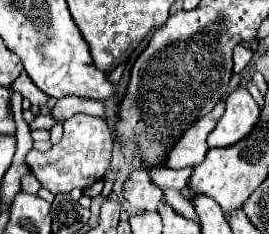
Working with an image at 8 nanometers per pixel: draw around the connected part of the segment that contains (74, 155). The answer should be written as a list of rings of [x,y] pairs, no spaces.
[[[75,114],[63,122],[63,138],[61,142],[53,144],[47,152],[31,150],[27,154],[27,164],[35,178],[53,194],[71,192],[73,188],[87,188],[97,180],[103,180],[109,166],[111,166],[111,150],[113,138],[105,118],[89,116],[89,114]]]

